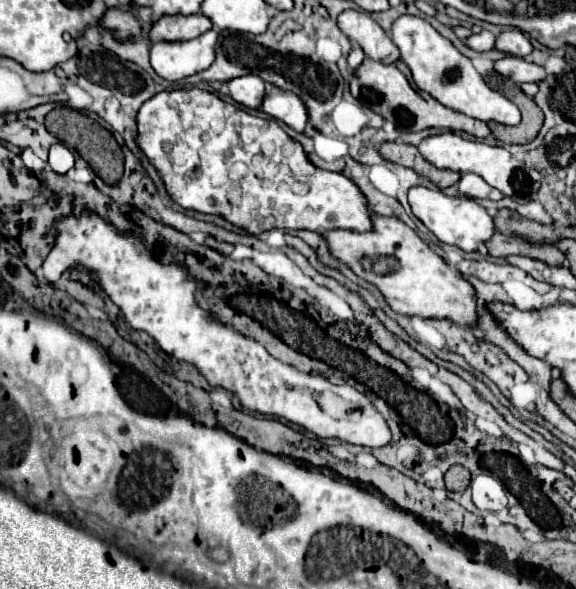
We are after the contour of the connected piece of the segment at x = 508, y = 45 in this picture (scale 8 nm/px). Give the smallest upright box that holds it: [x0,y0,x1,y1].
[495,30,533,56]

